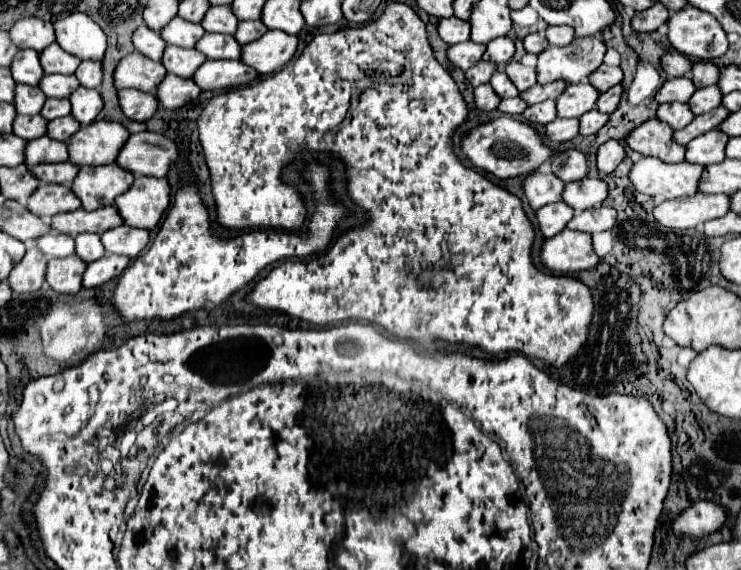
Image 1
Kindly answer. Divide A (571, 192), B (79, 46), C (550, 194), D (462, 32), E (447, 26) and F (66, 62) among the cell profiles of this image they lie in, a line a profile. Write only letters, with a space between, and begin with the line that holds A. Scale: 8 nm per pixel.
A
B
C
D E
F

